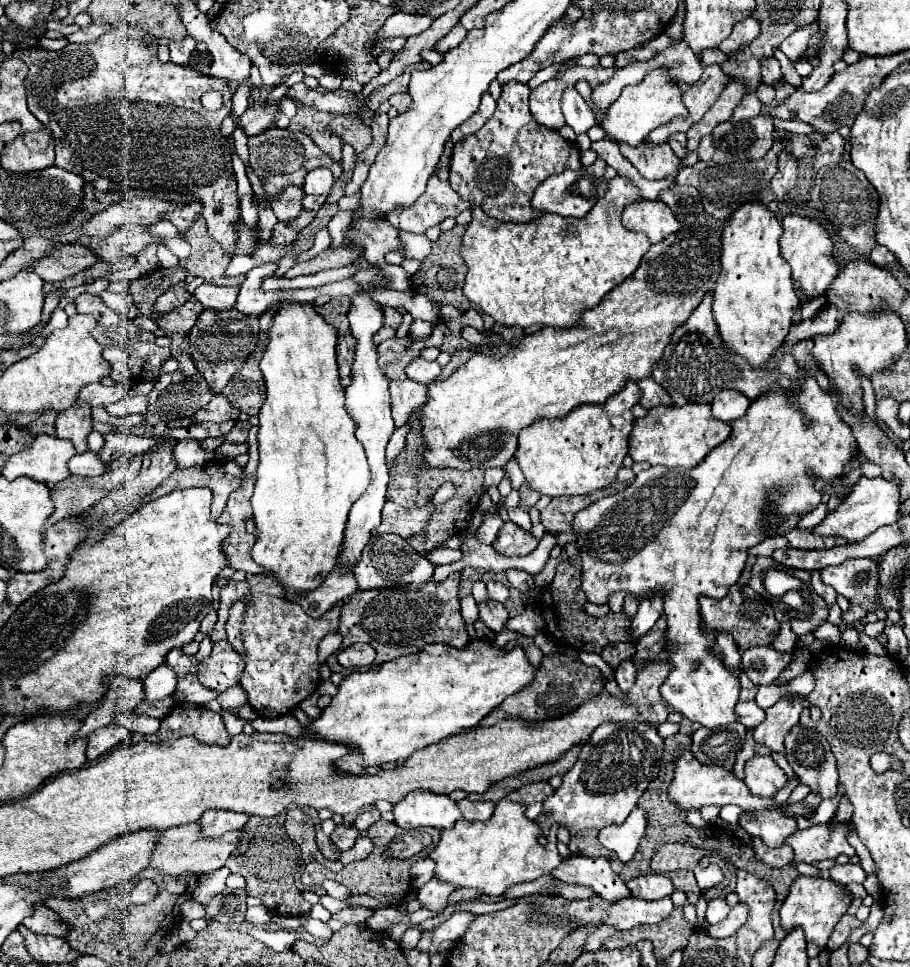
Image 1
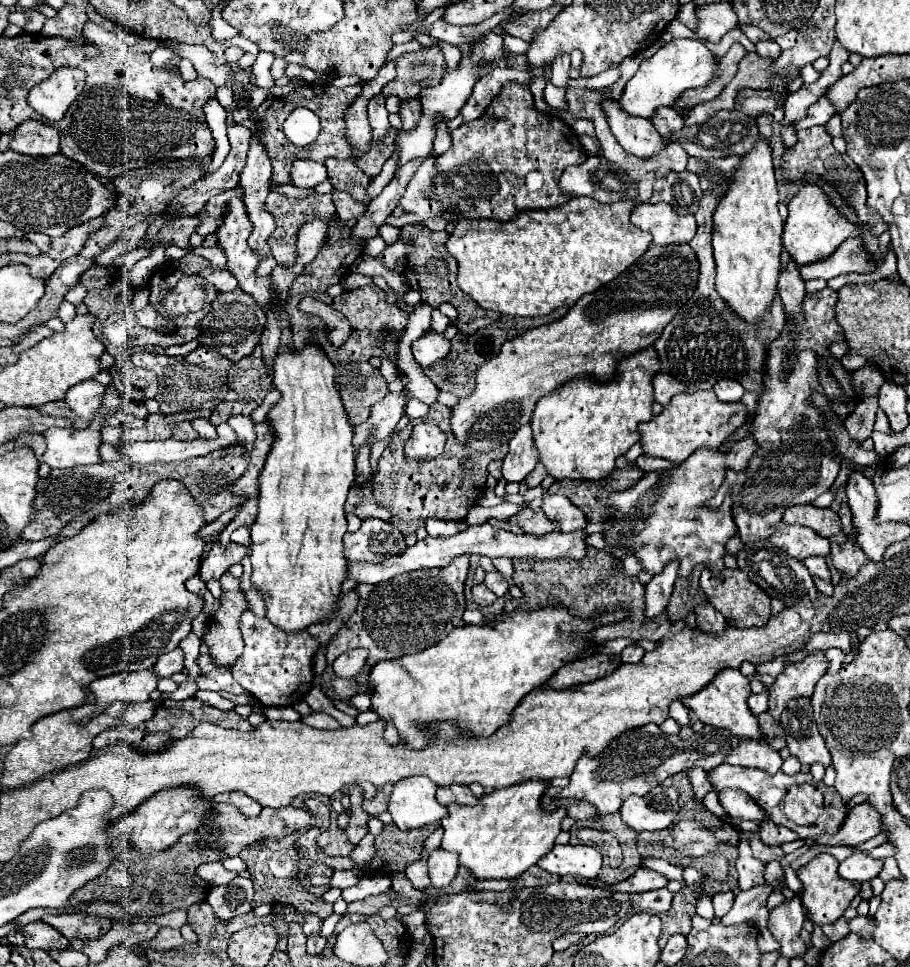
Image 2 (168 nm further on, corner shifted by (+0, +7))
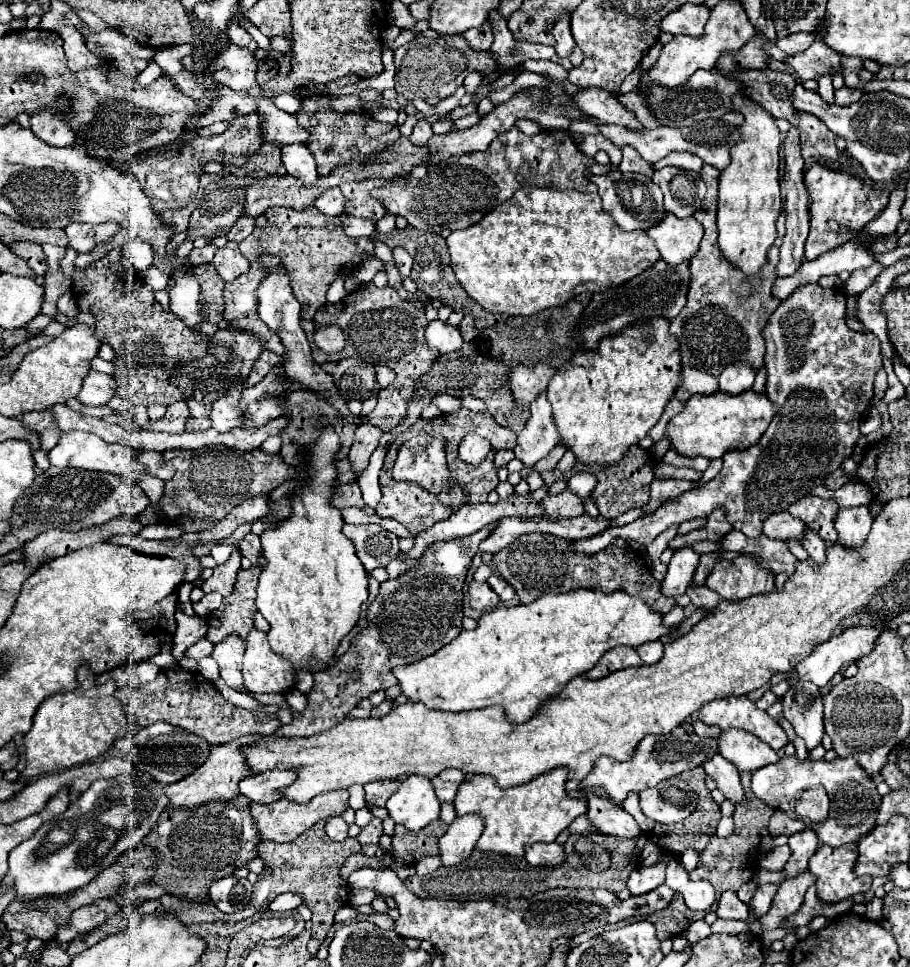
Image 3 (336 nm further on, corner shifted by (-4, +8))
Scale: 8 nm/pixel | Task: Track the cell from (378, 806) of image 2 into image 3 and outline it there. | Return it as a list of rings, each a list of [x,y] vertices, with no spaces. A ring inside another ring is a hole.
[[[373,781],[373,783],[367,783],[363,785],[365,789],[365,801],[369,805],[375,805],[375,807],[385,807],[387,799],[391,797],[391,793],[395,791],[395,787],[399,785],[399,781]]]

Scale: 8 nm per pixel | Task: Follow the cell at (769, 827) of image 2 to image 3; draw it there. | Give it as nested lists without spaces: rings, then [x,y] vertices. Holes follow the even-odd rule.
[[[775,811],[769,825],[769,835],[771,837],[777,837],[777,835],[785,835],[785,837],[791,837],[793,833],[799,833],[805,829],[805,823],[801,819],[791,819],[787,817],[783,811]]]

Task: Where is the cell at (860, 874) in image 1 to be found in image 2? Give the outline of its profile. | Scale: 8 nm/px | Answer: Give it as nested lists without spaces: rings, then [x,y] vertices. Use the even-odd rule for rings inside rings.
[[[855,852],[839,864],[839,876],[851,882],[867,882],[879,876],[881,868],[883,868],[883,860],[877,860],[867,852]]]

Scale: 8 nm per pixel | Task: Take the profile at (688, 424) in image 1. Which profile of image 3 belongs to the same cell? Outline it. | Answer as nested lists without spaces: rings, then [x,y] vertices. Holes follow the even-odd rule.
[[[721,391],[713,395],[691,395],[683,411],[669,421],[665,435],[671,441],[671,449],[683,457],[699,457],[689,453],[707,453],[701,457],[719,459],[733,447],[749,447],[755,443],[755,439],[759,439],[759,435],[769,427],[773,415],[775,405],[771,405],[765,395],[753,391],[743,395],[725,395]]]

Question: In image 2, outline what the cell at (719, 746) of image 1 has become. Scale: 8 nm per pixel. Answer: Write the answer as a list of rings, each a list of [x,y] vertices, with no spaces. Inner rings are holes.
[[[645,724],[641,728],[621,734],[607,746],[603,754],[595,758],[581,756],[575,772],[571,774],[571,782],[567,788],[561,790],[561,796],[585,798],[595,804],[601,814],[613,814],[621,808],[627,796],[643,796],[645,792],[649,792],[677,772],[687,772],[691,768],[703,768],[709,772],[711,768],[717,768],[725,762],[727,754],[735,748],[735,744],[739,744],[739,740],[741,738],[733,736],[731,732],[711,726],[703,726],[701,732],[683,740],[679,736],[663,734],[657,724]]]

